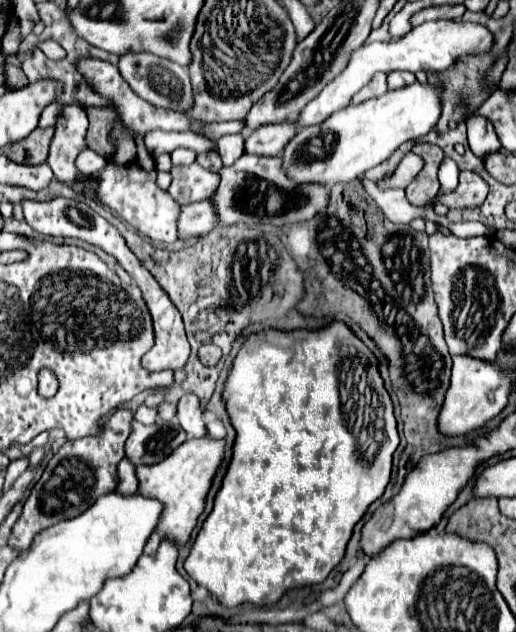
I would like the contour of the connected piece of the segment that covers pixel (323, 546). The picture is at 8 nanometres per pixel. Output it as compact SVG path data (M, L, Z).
M330 321L326 327L314 331L262 329L244 341L232 361L222 391L226 413L236 431L232 459L222 479L222 487L214 497L212 513L202 523L202 529L184 563L186 573L196 583L202 583L226 607L242 603L270 607L286 589L324 581L340 563L354 525L366 513L368 505L384 493L390 481L392 453L400 445L392 401L388 399L384 385L380 389L374 387L378 395L382 393L384 397L384 441L378 449L362 449L362 457L358 457L358 437L350 433L342 417L338 391L340 343L354 343L354 351L372 357L374 383L384 383L380 379L376 355L344 321Z

